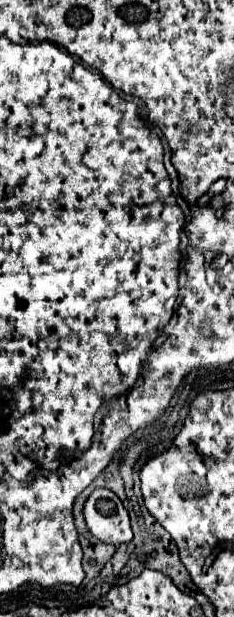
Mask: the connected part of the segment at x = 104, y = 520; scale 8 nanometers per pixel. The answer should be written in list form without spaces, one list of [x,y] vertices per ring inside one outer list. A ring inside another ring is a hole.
[[[98,488],[90,494],[84,504],[84,518],[88,530],[106,544],[118,546],[132,540],[130,516],[120,498],[108,488]]]

